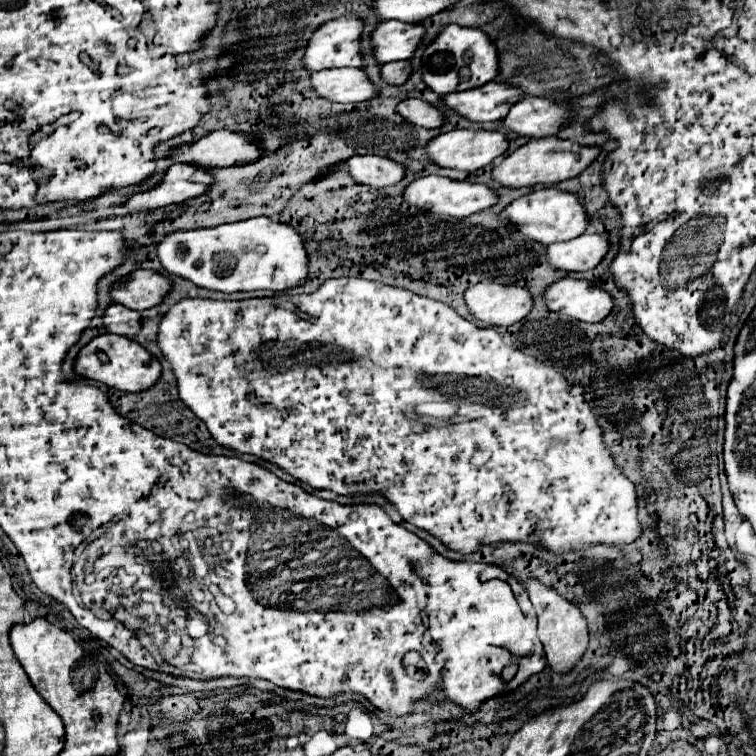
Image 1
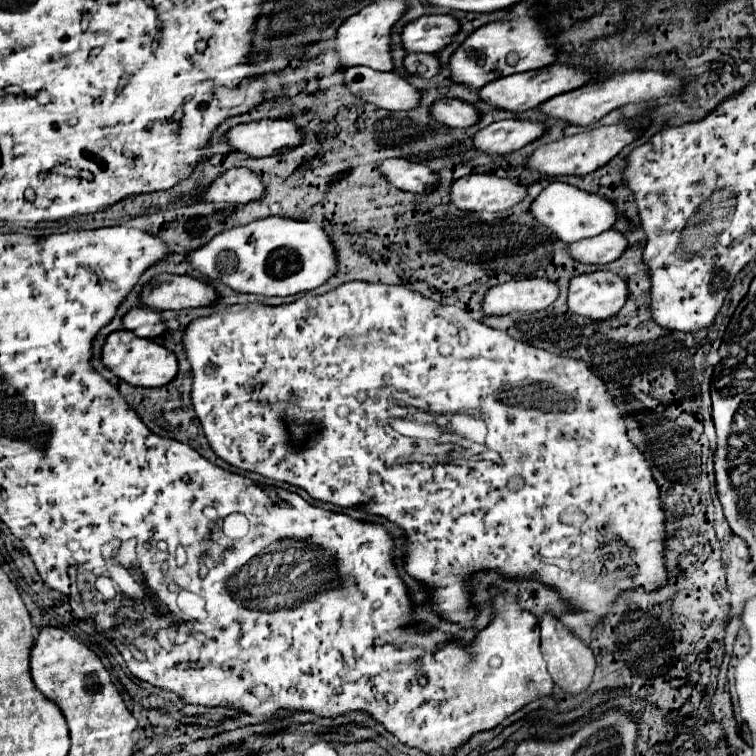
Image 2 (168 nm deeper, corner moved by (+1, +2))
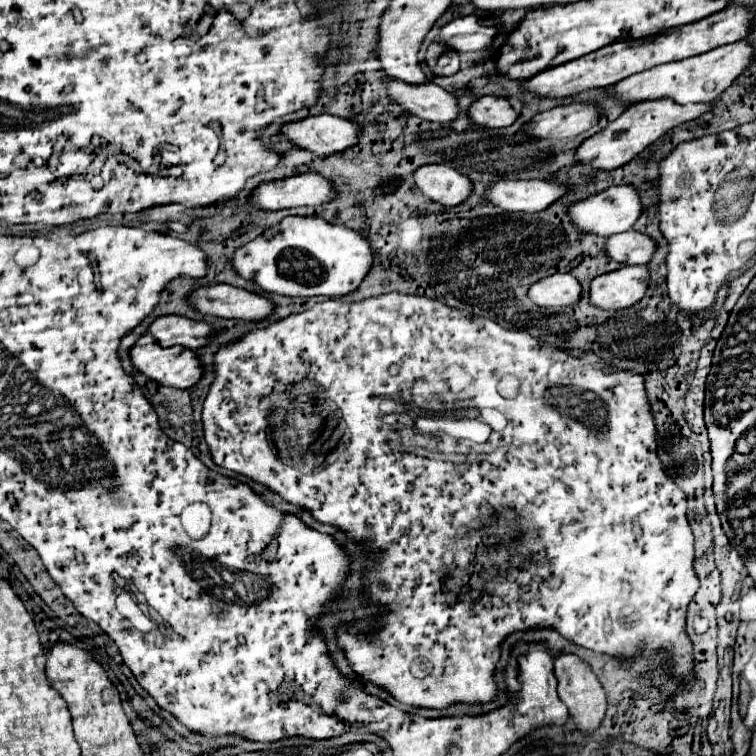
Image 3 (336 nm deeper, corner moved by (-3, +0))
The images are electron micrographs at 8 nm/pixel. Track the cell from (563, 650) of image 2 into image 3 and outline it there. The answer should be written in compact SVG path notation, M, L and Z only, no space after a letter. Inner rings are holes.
M562 654L560 658L554 660L554 674L558 678L558 696L568 706L576 728L584 734L592 734L596 728L600 728L606 712L606 694L596 674L590 670L586 662L572 654Z

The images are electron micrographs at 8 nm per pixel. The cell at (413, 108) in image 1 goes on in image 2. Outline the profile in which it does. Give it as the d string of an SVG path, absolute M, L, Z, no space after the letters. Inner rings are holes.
M442 98L436 100L430 108L430 116L450 128L466 128L478 122L478 110L462 100L450 100Z

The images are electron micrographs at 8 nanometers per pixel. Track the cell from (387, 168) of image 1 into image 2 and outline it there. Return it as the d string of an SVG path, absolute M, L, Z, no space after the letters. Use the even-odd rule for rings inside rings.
M388 158L378 164L380 174L396 188L406 190L406 192L430 192L436 186L436 176L430 168L410 162L406 158Z

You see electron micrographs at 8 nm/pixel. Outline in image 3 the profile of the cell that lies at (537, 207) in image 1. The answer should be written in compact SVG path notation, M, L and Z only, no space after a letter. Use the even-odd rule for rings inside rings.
M618 184L618 186L610 186L608 190L604 190L596 196L590 196L582 202L572 204L568 214L580 232L590 232L590 234L598 234L598 236L612 236L612 234L624 232L622 228L634 226L634 222L642 214L642 202L640 202L638 190L632 184Z

